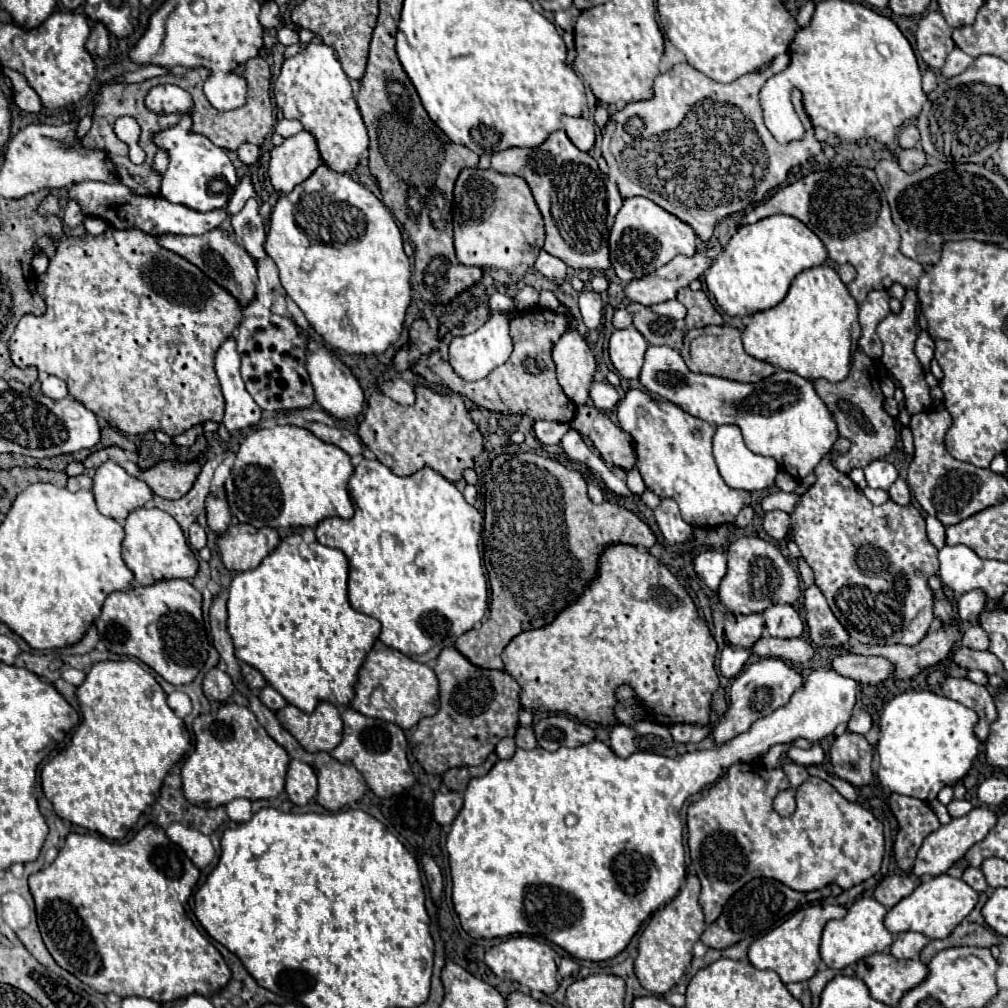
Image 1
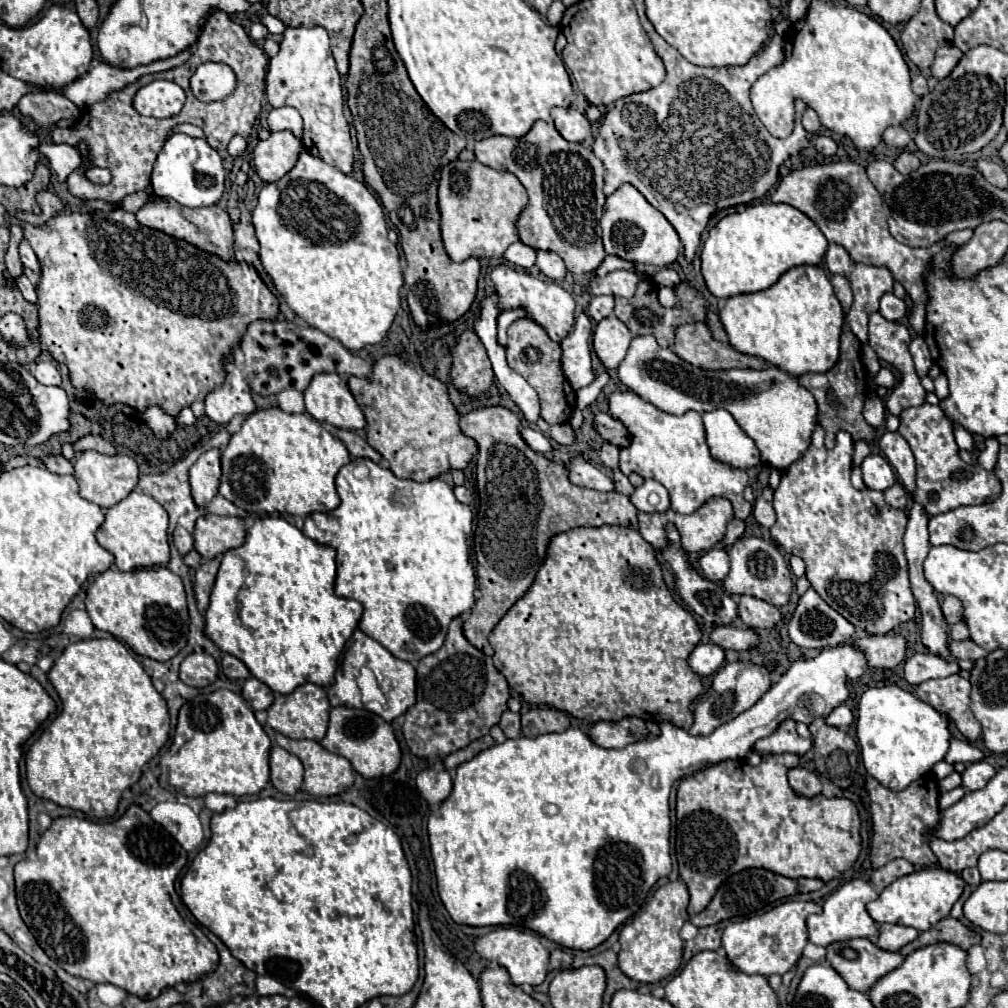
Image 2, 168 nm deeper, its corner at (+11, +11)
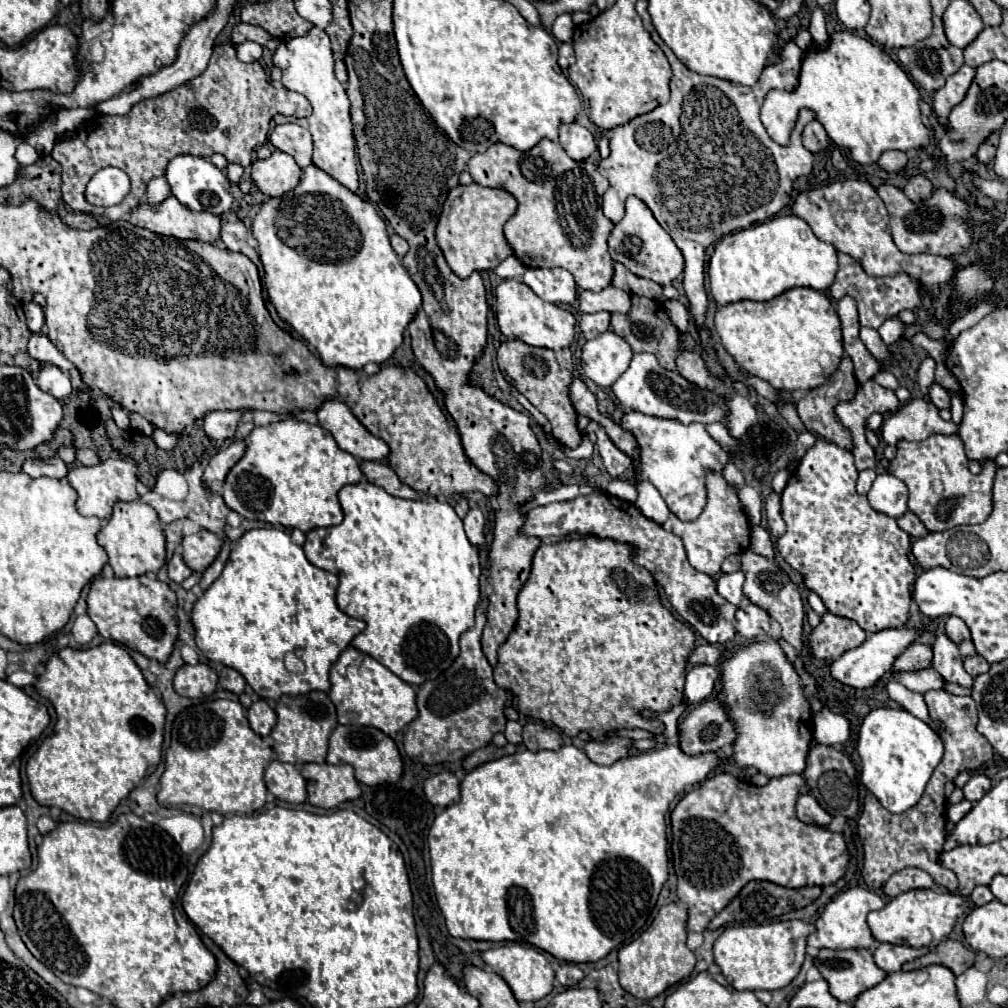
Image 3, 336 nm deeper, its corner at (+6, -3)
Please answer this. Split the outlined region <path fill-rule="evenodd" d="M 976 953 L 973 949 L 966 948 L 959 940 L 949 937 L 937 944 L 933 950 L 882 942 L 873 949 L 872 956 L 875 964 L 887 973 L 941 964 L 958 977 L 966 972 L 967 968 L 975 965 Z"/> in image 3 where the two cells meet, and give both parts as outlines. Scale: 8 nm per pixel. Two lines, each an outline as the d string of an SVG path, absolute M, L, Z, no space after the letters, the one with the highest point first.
M949 937L937 944L928 954L903 964L902 971L917 970L932 964L941 964L955 973L955 977L958 977L966 972L967 968L975 965L976 953L973 949L966 948L959 940Z
M882 942L873 949L872 956L879 968L882 968L884 972L893 973L902 971L903 964L918 959L924 954L928 954L929 951L930 949L926 947L915 948Z

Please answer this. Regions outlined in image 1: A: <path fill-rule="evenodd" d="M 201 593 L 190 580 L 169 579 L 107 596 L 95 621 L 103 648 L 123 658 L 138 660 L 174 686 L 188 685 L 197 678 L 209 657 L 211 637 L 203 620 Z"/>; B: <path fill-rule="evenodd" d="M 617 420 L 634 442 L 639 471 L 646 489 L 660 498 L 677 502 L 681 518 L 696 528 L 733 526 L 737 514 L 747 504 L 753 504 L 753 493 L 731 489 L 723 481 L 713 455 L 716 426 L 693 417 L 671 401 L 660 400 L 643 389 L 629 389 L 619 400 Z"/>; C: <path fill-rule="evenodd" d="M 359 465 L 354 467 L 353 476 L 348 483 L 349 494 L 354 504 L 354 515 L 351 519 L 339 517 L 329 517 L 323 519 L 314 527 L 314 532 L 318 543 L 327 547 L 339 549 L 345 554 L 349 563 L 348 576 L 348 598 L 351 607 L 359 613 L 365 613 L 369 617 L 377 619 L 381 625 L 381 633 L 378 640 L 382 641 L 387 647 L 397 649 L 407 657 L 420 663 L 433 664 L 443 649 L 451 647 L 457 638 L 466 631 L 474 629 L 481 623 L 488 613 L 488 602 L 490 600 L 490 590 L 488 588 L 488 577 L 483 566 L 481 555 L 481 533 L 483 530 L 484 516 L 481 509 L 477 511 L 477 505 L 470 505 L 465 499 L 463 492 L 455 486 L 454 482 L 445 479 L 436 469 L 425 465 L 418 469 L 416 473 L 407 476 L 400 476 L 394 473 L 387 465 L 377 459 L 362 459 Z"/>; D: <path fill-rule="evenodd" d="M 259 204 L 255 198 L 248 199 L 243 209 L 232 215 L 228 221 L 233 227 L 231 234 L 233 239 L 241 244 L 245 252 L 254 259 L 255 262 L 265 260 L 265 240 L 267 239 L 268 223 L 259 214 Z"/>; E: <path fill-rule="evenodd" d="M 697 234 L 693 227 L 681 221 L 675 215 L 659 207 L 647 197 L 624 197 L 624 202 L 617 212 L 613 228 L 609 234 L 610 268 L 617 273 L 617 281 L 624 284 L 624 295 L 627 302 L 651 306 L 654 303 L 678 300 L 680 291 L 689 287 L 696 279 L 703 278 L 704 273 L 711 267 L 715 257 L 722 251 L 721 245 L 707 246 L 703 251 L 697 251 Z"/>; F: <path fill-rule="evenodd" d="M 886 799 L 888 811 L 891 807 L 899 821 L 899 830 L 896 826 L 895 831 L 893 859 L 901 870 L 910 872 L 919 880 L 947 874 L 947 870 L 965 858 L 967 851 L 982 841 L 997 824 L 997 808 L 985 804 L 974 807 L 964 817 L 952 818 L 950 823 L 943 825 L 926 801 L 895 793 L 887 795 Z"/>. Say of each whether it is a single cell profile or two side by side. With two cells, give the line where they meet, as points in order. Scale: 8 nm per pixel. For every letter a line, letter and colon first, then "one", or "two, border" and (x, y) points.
A: one
B: one
C: one
D: one
E: two, border (696, 250), (689, 255), (677, 254), (659, 268), (624, 284)
F: two, border (942, 824), (922, 841), (916, 852), (913, 864), (909, 869), (910, 871)

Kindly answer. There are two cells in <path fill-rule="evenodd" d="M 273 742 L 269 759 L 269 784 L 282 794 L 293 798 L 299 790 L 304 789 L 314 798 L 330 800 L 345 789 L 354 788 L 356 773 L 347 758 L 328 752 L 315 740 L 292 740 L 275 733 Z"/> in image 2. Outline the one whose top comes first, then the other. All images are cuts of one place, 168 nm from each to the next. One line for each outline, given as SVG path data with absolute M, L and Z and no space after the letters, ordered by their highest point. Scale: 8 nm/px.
M275 733L273 734L273 742L290 754L294 754L302 762L305 771L303 787L314 798L330 800L339 796L345 789L354 788L356 773L347 758L328 752L315 740L292 740L282 734Z
M277 744L270 750L270 781L282 794L293 798L303 787L304 766L302 762Z

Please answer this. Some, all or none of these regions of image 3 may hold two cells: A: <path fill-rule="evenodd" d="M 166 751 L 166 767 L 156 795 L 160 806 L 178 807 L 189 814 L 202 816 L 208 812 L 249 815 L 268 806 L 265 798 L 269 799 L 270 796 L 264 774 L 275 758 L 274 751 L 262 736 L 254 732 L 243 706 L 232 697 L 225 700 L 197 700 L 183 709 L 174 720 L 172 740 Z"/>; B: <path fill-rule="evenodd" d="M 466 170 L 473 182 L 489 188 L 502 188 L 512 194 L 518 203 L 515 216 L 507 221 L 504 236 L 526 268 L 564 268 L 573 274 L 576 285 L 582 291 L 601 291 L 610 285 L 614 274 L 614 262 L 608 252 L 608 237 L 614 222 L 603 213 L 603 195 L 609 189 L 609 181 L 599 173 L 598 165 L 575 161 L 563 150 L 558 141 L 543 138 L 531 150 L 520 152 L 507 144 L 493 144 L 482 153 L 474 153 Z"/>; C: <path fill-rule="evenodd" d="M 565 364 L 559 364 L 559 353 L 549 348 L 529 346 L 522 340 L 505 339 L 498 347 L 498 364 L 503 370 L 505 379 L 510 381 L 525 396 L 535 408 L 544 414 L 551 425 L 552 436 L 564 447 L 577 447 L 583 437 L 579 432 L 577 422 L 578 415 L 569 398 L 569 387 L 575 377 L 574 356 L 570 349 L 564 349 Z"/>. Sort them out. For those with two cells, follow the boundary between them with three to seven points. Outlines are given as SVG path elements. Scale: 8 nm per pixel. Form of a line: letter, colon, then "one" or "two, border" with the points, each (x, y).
A: one
B: one
C: one

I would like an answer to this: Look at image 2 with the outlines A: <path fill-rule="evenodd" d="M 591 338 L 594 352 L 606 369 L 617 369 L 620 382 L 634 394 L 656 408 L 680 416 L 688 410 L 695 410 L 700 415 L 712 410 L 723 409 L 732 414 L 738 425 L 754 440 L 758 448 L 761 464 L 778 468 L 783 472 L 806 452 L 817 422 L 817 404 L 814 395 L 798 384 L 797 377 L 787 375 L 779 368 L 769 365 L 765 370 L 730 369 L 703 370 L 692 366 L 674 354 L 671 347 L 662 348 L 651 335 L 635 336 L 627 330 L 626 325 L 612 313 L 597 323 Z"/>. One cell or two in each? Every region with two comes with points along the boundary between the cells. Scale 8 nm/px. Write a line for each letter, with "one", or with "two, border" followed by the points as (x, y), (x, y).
A: two, border (633, 335), (626, 352), (617, 369)

